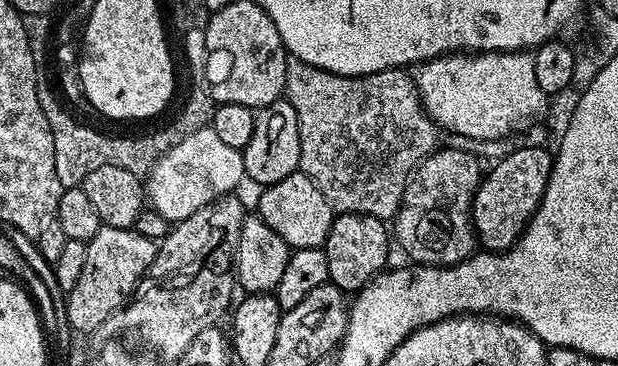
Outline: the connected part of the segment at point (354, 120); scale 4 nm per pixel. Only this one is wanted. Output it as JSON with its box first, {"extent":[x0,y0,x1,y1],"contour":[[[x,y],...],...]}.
{"extent":[284,58,441,221],"contour":[[[292,58],[286,66],[284,96],[290,106],[294,106],[294,114],[298,114],[298,134],[302,142],[299,171],[322,190],[328,205],[337,213],[353,212],[391,221],[400,209],[404,185],[416,167],[437,151],[441,143],[441,129],[424,111],[415,79],[398,68],[365,76],[343,76]]]}

